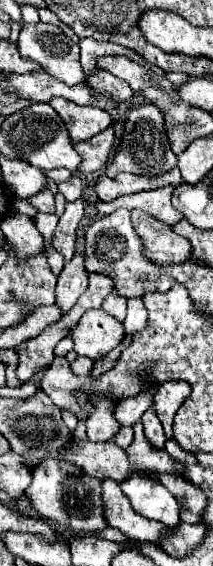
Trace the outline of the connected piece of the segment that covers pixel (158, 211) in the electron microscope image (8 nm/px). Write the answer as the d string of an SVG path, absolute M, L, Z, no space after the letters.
M166 186L166 188L150 190L150 192L136 192L136 194L128 194L128 196L118 196L112 202L96 202L96 210L104 216L112 214L118 208L142 210L142 212L148 212L154 218L162 220L164 224L172 226L172 222L182 220L182 214L178 210L174 210L174 206L170 204L172 190L174 190L172 186Z

